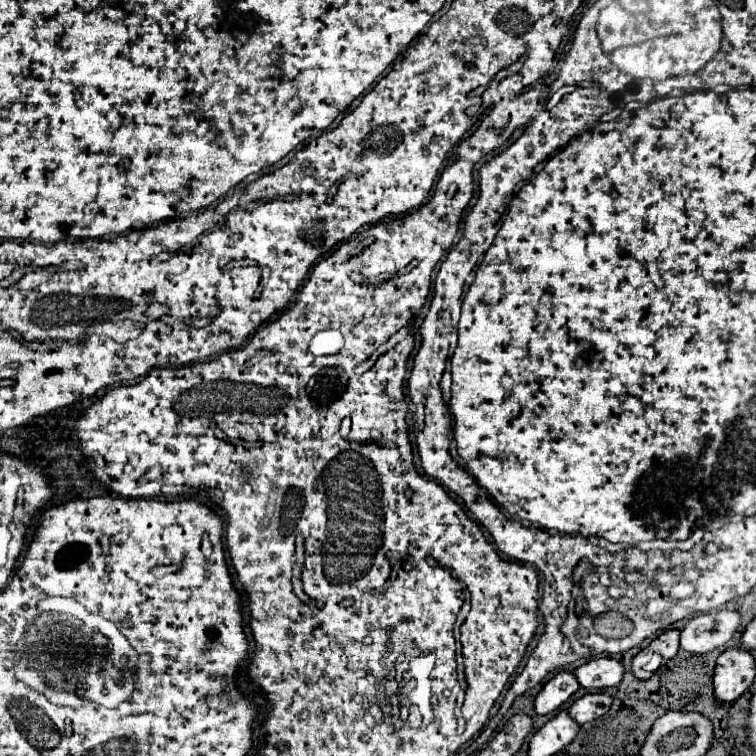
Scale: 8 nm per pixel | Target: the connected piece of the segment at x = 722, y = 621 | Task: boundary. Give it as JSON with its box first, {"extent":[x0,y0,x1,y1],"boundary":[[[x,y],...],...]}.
{"extent":[680,609,740,653],"boundary":[[[716,609],[704,615],[694,615],[684,625],[680,647],[688,653],[708,653],[724,647],[740,627],[736,609]]]}

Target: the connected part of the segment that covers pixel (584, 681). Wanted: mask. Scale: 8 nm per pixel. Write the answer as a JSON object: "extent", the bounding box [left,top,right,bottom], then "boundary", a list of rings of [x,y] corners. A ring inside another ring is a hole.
{"extent":[574,657,624,689],"boundary":[[[600,657],[600,659],[592,659],[580,665],[574,671],[574,675],[578,683],[586,689],[604,689],[604,687],[614,687],[622,681],[624,667],[618,659]]]}

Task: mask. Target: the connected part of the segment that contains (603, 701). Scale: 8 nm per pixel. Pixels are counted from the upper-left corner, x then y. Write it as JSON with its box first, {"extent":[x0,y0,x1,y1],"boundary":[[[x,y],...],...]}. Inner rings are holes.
{"extent":[568,693,612,723],"boundary":[[[586,693],[572,703],[568,709],[570,717],[578,723],[588,723],[602,717],[612,705],[612,697],[606,693]]]}

